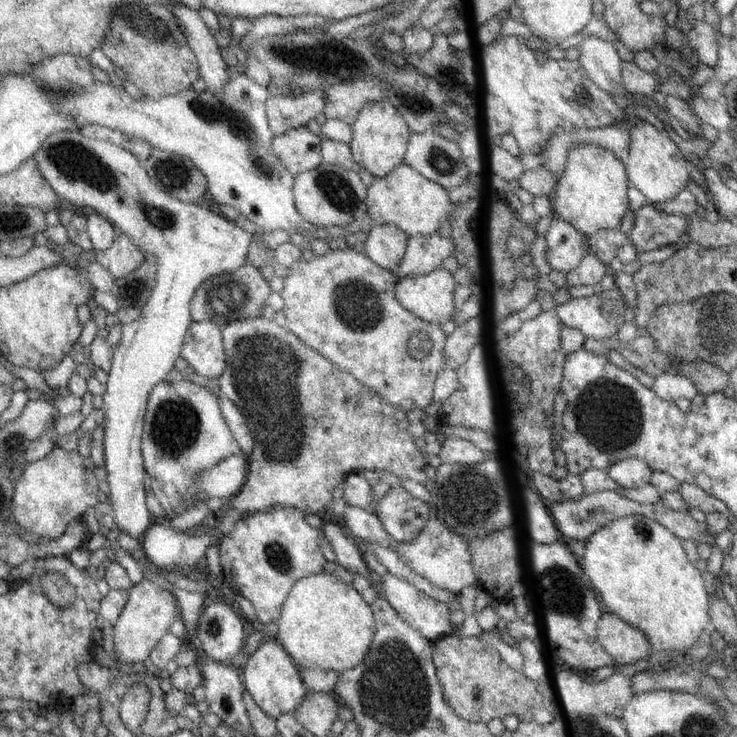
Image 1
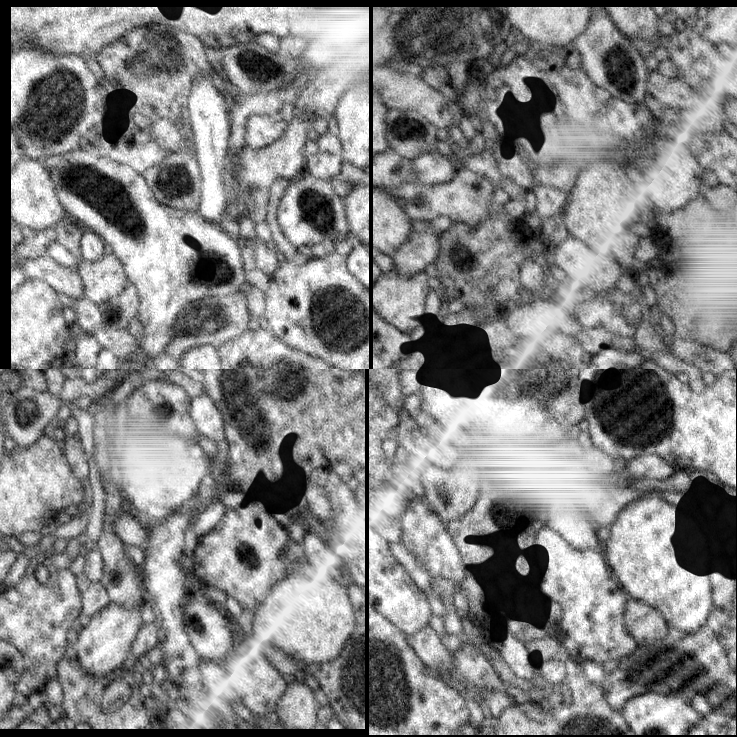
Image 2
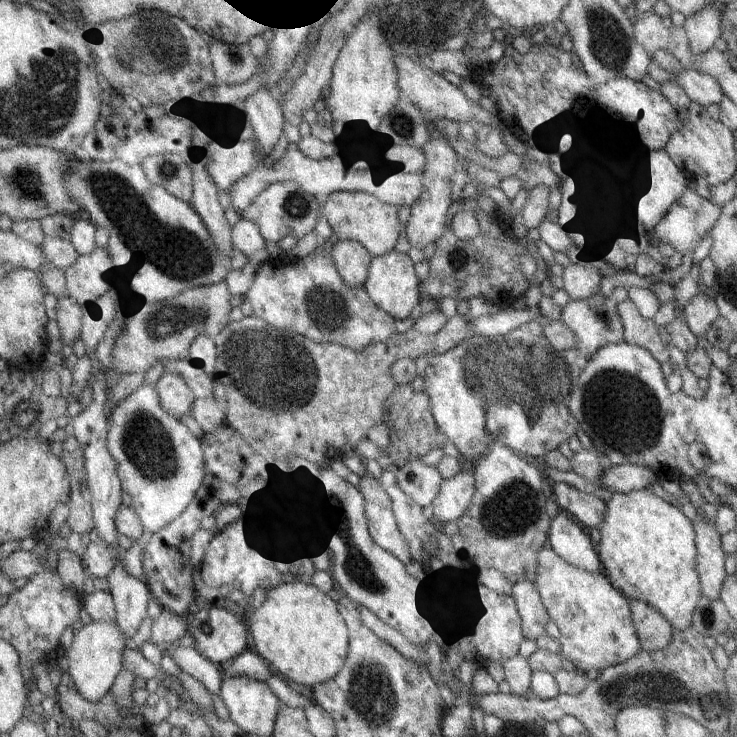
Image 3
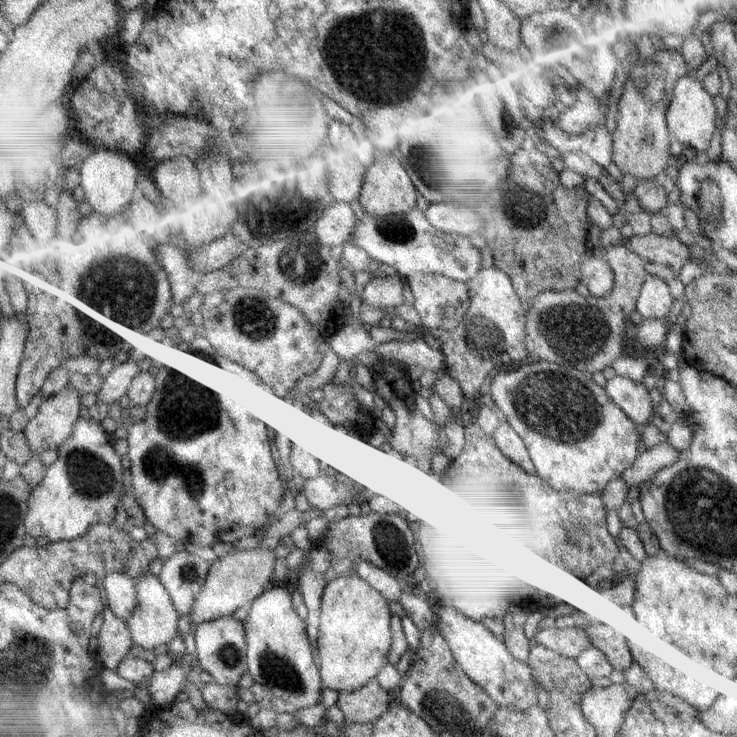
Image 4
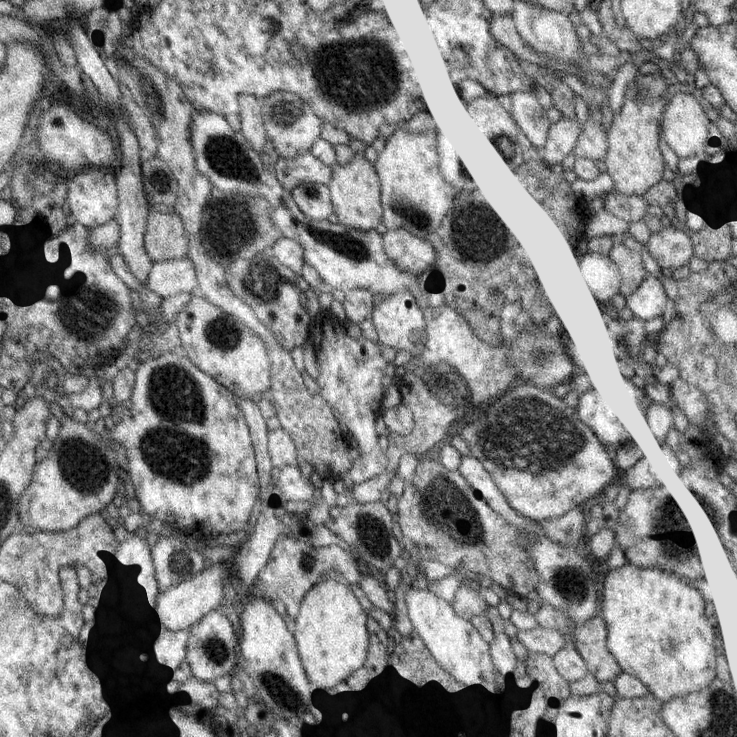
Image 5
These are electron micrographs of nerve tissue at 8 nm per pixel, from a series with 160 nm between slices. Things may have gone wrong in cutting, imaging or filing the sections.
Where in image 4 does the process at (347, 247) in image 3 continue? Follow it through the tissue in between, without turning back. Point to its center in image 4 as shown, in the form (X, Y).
(453, 218)

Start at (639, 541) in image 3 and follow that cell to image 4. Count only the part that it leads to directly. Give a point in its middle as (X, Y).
(696, 635)

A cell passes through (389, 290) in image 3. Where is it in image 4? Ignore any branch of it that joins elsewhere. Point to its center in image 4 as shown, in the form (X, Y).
(441, 302)

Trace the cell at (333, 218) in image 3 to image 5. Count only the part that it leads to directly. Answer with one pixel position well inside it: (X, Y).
(414, 197)

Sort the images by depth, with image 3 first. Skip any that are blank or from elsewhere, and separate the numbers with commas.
3, 2, 1, 5, 4

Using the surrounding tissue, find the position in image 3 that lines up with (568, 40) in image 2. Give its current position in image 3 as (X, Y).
(568, 28)

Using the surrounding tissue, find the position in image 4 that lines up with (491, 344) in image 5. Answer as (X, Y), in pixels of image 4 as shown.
(528, 314)

